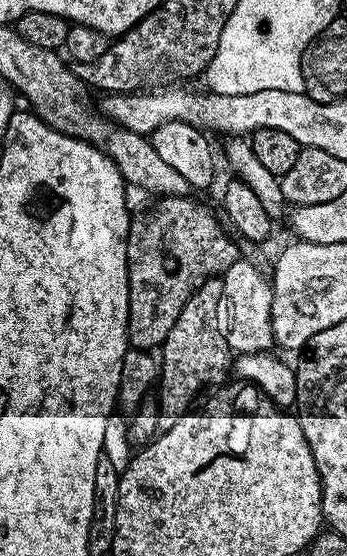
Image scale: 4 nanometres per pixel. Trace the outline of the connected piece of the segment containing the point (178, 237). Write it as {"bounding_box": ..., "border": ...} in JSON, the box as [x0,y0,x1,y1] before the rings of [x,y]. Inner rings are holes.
{"bounding_box":[128,195,242,349],"border":[[[161,195],[157,199],[160,201],[149,212],[133,215],[128,225],[128,342],[133,348],[159,349],[174,322],[178,322],[178,314],[182,314],[182,306],[186,306],[192,293],[207,280],[223,277],[224,272],[241,259],[242,252],[231,240],[233,237],[212,221],[211,214],[202,205],[188,199],[187,195]]]}

